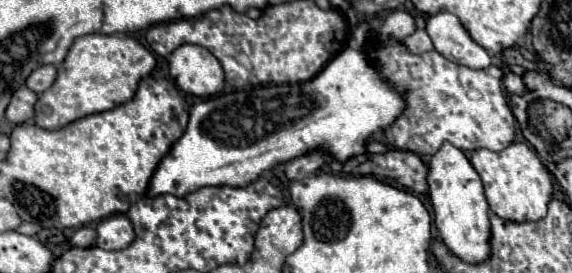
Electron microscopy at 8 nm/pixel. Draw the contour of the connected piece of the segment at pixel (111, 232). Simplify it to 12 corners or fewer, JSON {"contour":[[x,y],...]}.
{"contour":[[125,214],[97,226],[97,246],[121,250],[135,238]]}

